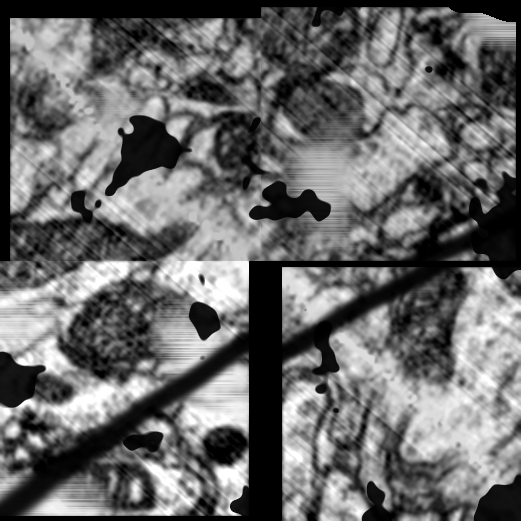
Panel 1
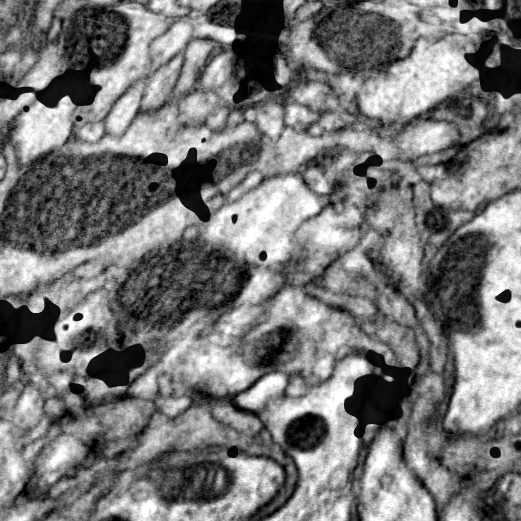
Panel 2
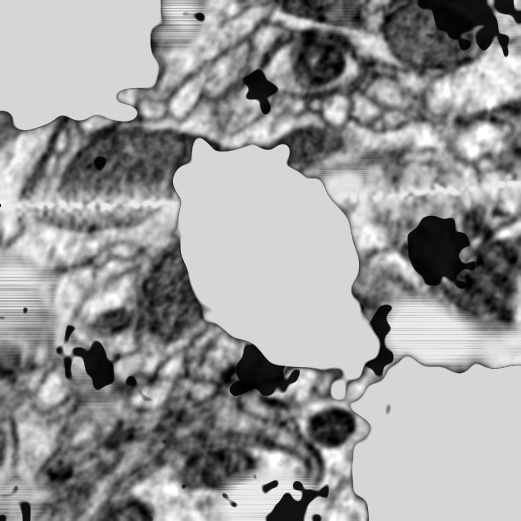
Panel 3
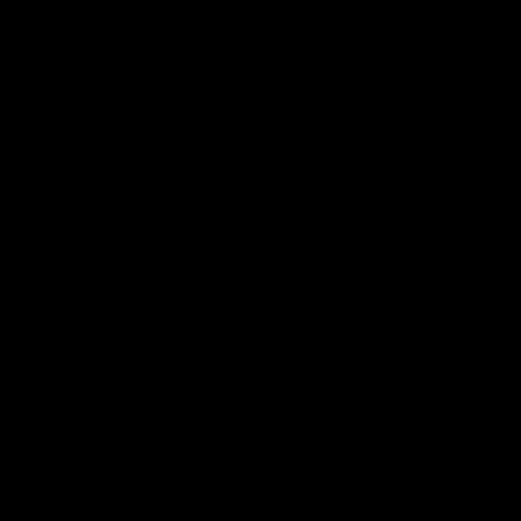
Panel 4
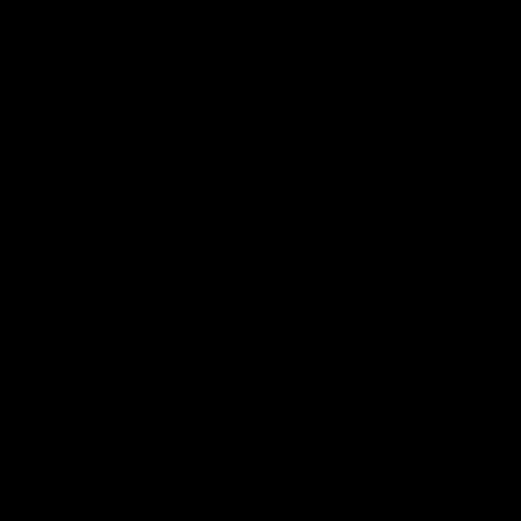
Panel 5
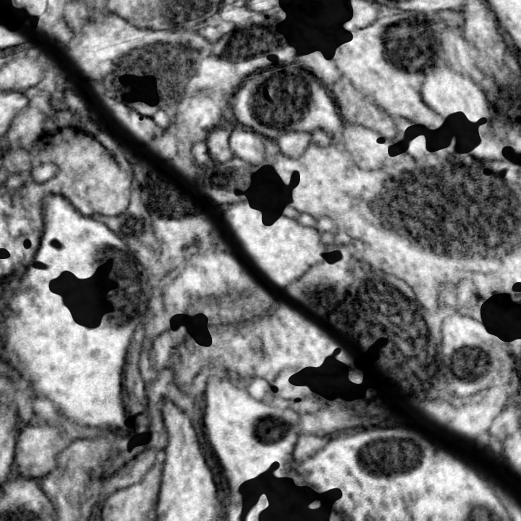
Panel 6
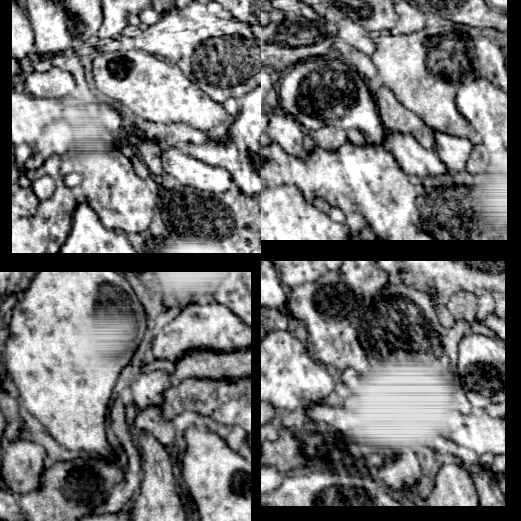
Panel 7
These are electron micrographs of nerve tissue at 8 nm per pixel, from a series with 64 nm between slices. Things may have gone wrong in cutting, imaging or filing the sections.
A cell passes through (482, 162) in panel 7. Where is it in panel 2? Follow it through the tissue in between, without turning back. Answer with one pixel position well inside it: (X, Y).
(90, 134)

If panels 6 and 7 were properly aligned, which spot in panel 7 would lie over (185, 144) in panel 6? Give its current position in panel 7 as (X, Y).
(252, 135)

